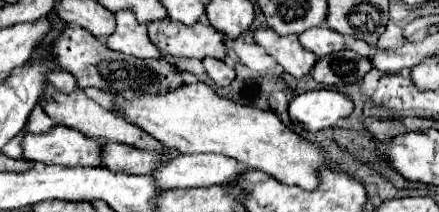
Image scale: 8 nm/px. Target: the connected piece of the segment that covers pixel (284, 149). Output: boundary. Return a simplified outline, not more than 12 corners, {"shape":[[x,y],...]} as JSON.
{"shape":[[196,80],[114,100],[180,154],[318,186],[324,152]]}

